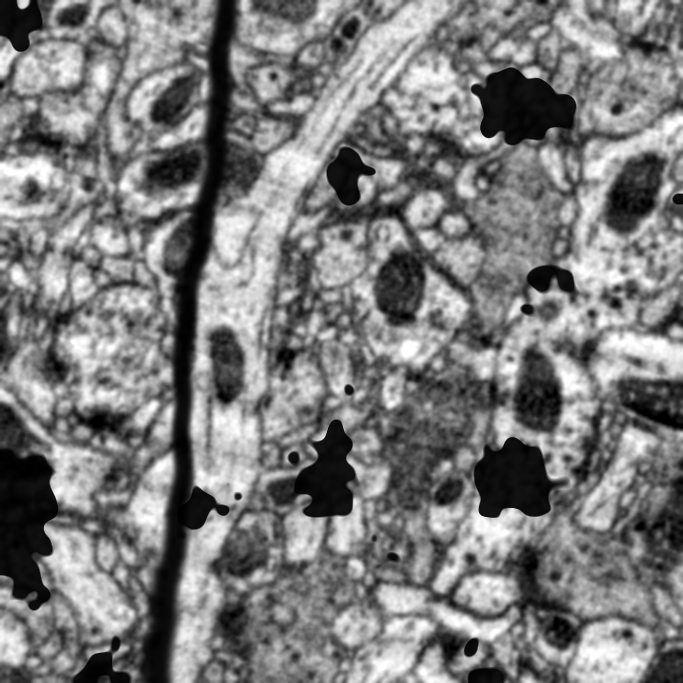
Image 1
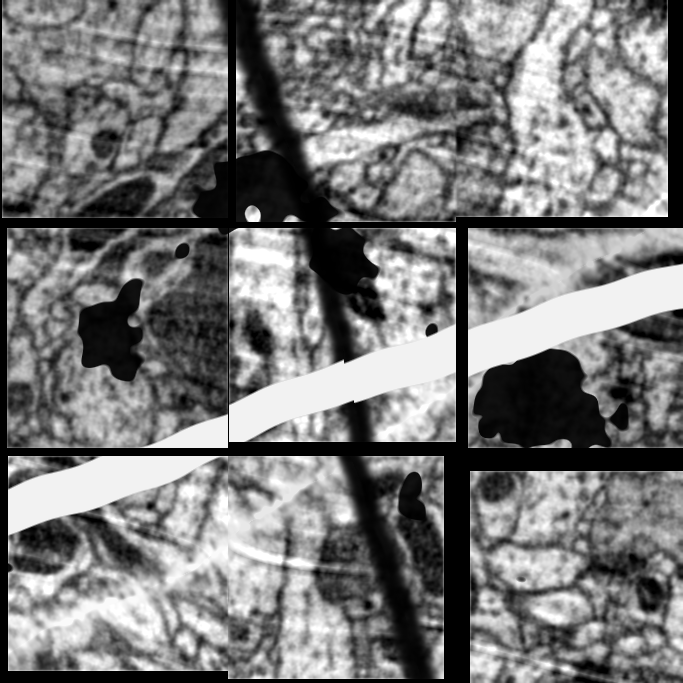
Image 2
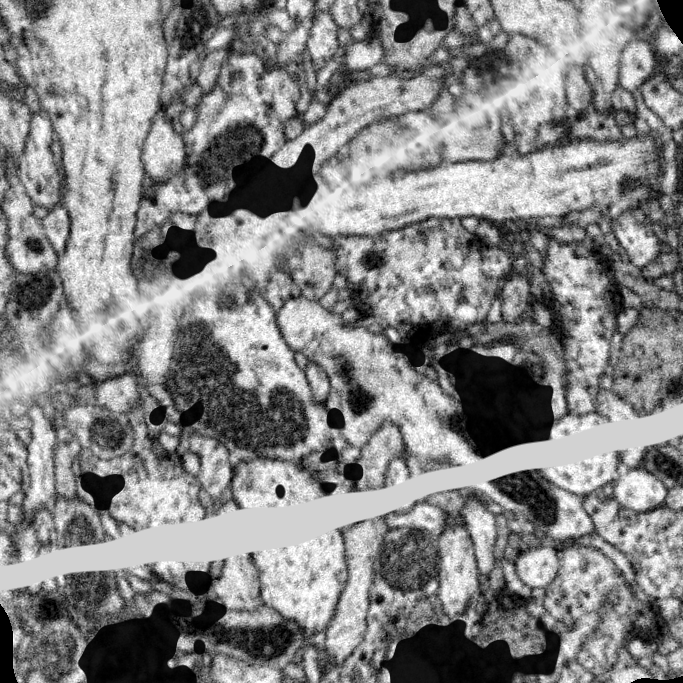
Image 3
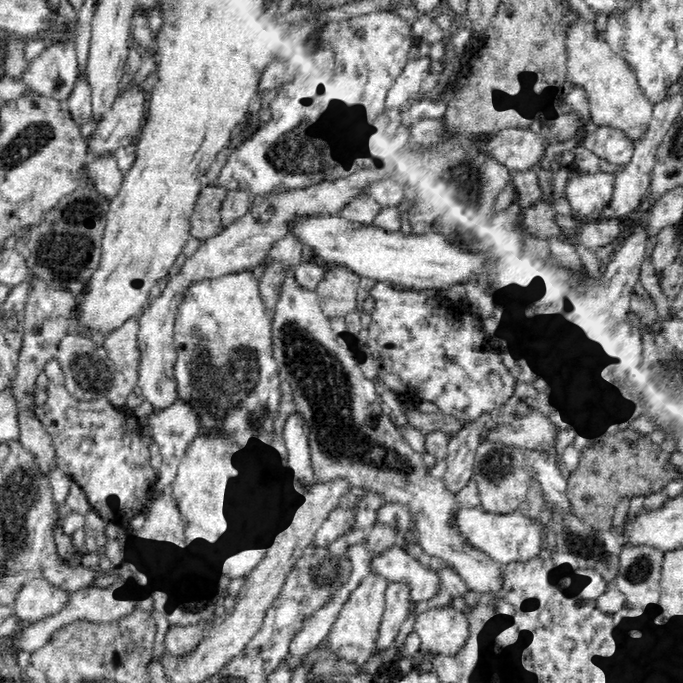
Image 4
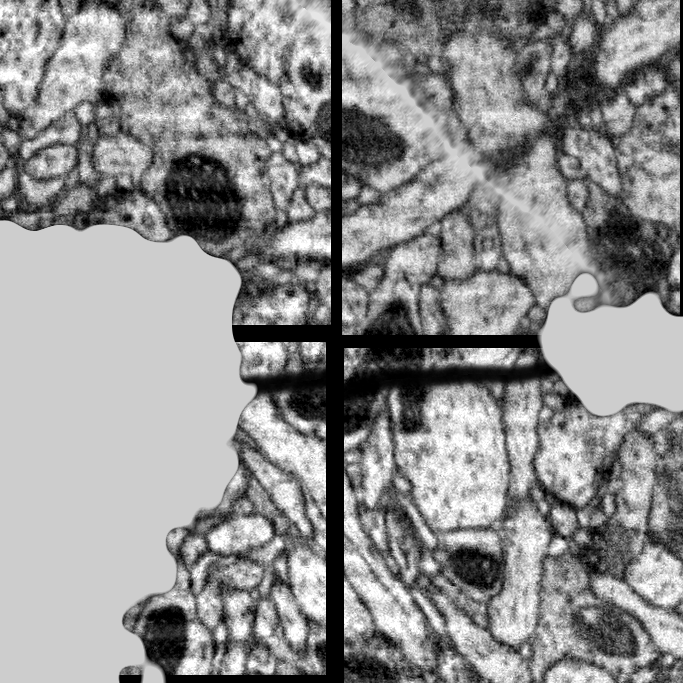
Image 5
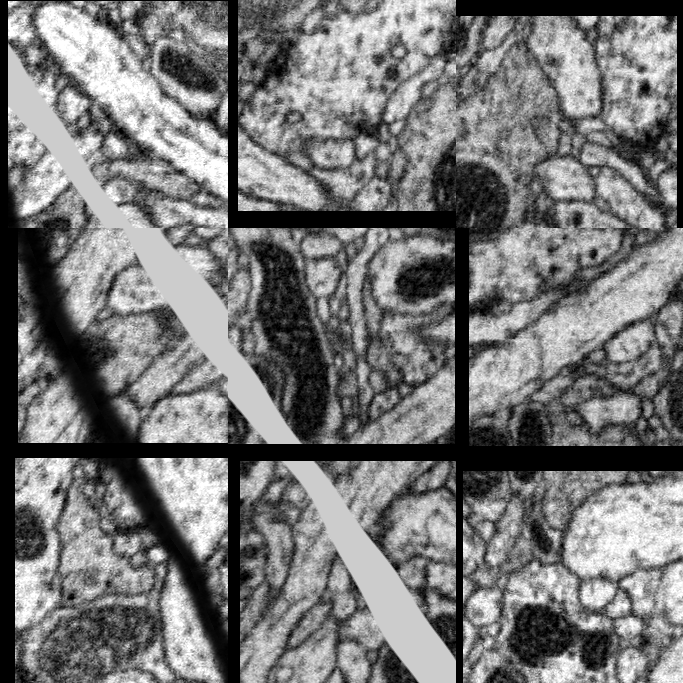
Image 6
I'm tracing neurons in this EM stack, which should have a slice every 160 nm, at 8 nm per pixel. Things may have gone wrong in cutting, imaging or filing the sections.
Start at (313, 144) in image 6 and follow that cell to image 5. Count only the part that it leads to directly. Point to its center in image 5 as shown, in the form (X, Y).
(325, 173)

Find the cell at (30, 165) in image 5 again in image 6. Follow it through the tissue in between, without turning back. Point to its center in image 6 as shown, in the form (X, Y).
(634, 208)

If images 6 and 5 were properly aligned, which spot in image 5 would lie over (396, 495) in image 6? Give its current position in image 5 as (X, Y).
(264, 448)

